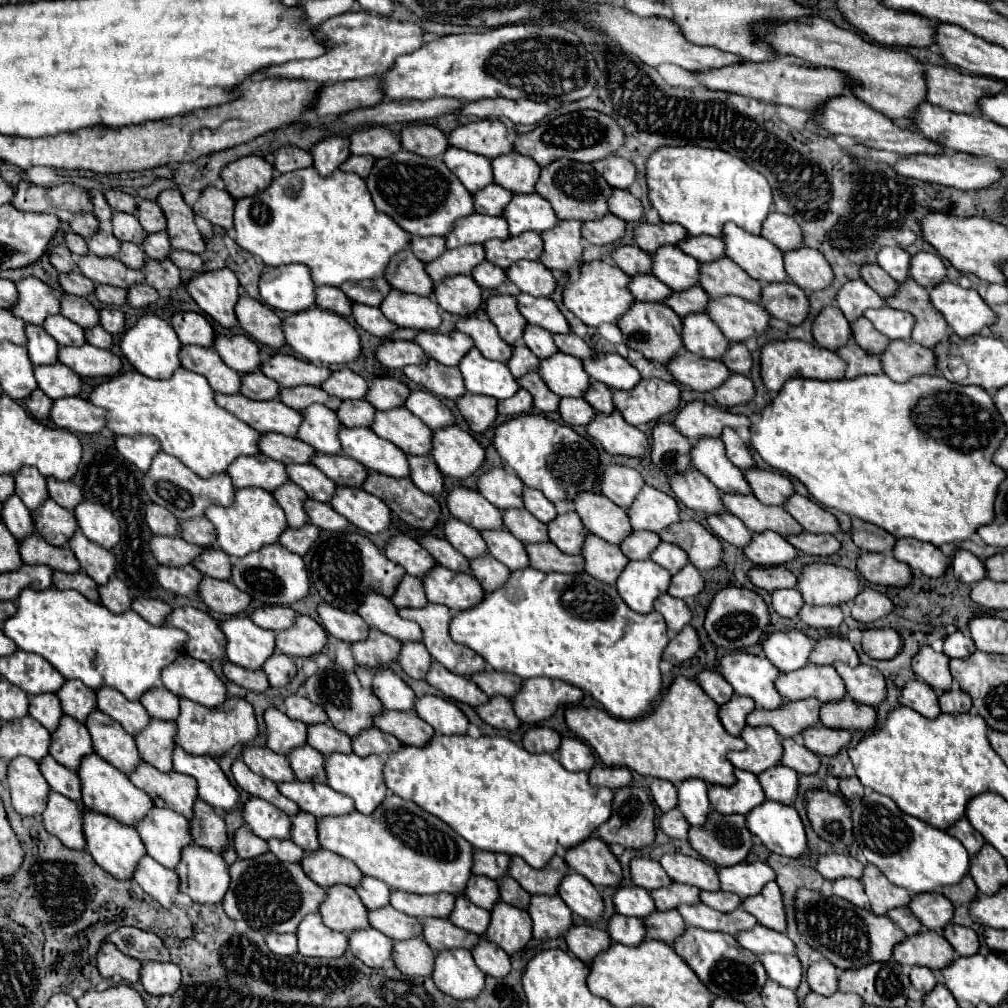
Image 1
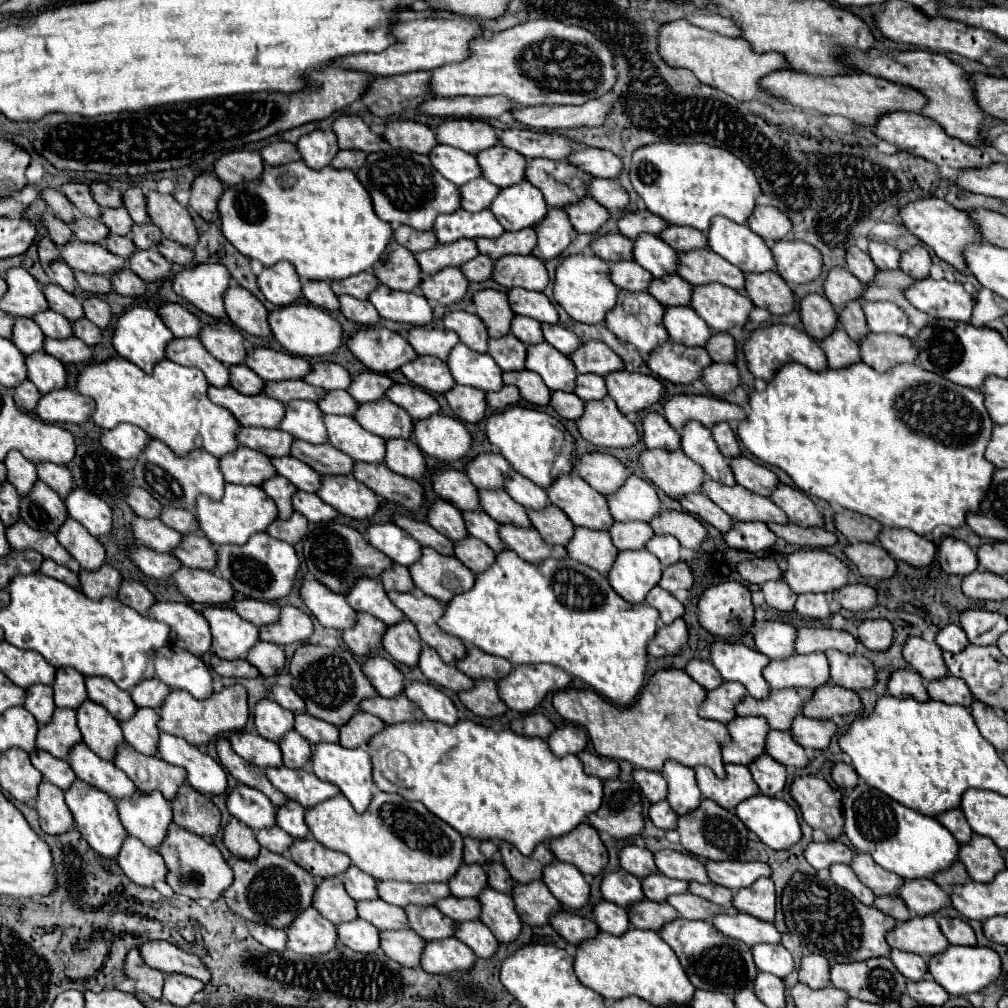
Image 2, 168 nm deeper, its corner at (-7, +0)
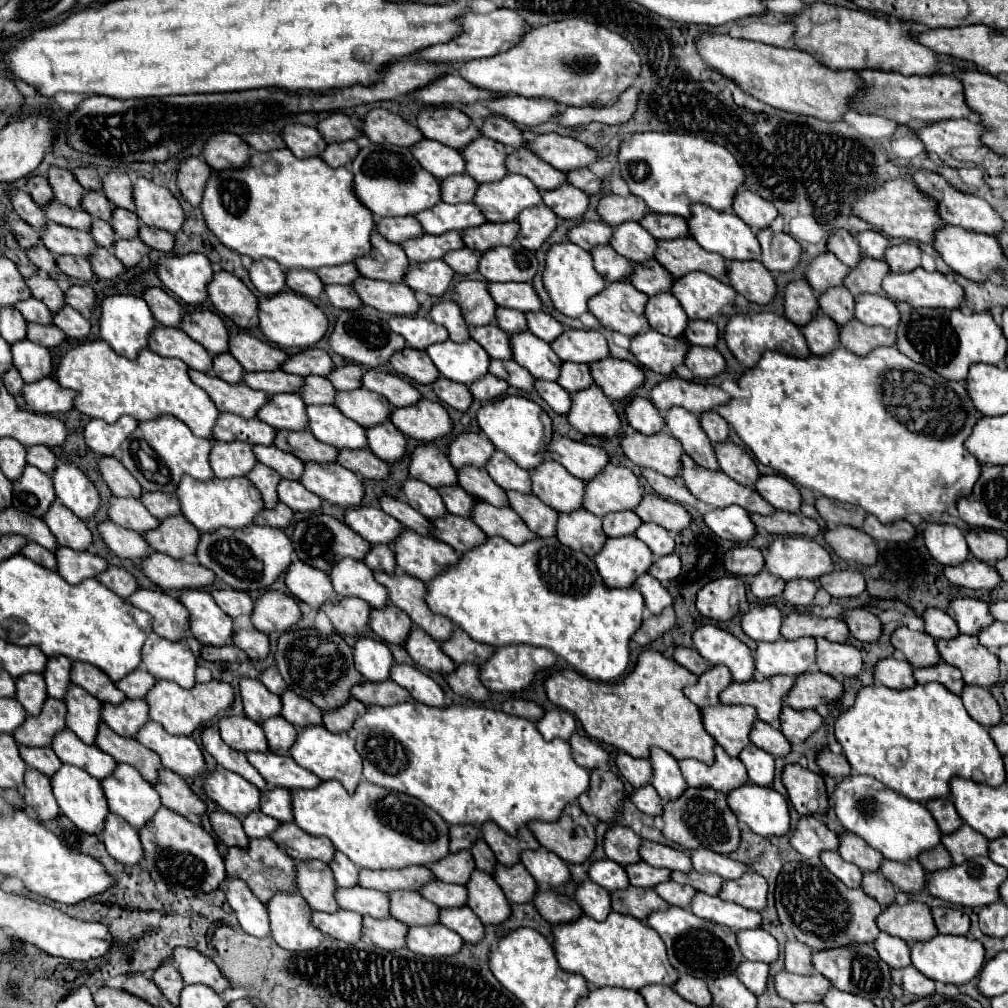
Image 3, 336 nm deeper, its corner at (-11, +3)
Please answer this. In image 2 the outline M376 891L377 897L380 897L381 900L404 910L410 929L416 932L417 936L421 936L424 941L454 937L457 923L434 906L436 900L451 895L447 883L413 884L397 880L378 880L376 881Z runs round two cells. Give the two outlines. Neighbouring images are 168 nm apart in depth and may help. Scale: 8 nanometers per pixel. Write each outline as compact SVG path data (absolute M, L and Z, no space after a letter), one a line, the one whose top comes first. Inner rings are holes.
M397 880L376 881L377 897L400 908L409 904L433 906L436 900L450 896L447 883L413 884Z
M409 904L403 910L410 929L424 941L454 937L457 923L442 914L436 906Z

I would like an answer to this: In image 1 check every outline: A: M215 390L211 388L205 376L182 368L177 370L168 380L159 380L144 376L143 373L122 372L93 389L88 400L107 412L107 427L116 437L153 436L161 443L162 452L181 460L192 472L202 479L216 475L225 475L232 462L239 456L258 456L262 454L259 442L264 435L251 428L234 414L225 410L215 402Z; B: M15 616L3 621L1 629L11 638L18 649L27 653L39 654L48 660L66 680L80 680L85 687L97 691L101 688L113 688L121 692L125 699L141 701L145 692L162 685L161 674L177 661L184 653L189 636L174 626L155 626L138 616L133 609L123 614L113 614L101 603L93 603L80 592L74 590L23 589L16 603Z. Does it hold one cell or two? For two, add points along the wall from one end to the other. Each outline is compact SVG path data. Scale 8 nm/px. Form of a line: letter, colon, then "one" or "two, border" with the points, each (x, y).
A: one
B: one

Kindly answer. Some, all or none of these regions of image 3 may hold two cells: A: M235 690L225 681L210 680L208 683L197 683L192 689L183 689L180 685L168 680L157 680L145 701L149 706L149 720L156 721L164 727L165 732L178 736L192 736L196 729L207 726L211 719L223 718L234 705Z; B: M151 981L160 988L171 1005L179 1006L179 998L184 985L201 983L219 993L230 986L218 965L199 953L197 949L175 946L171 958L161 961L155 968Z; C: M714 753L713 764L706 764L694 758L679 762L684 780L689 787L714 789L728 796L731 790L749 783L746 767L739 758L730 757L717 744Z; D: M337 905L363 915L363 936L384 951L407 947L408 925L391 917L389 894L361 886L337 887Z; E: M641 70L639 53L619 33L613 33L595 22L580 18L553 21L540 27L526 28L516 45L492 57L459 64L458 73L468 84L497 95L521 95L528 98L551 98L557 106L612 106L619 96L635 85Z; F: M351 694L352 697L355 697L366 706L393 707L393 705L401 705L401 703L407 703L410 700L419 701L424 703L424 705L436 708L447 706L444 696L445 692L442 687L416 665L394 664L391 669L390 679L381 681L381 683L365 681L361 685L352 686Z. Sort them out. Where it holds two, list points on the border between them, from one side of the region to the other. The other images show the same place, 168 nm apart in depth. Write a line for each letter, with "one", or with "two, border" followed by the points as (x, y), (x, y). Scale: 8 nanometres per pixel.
A: one
B: two, border (170, 958), (177, 971), (185, 983)
C: one
D: two, border (363, 916), (372, 916), (374, 918), (390, 917)
E: one
F: two, border (390, 680), (403, 687), (413, 699)

